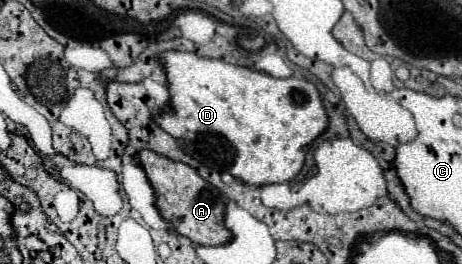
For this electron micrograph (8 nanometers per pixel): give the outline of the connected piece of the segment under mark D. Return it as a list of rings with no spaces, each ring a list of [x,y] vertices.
[[[178,50],[162,52],[160,62],[168,72],[172,114],[164,112],[156,116],[154,122],[178,138],[184,150],[198,162],[218,172],[226,170],[246,184],[264,186],[296,178],[304,166],[306,148],[328,128],[328,114],[322,104],[322,96],[316,84],[306,78],[292,76],[282,80],[264,72],[228,64],[224,60],[208,60]]]

